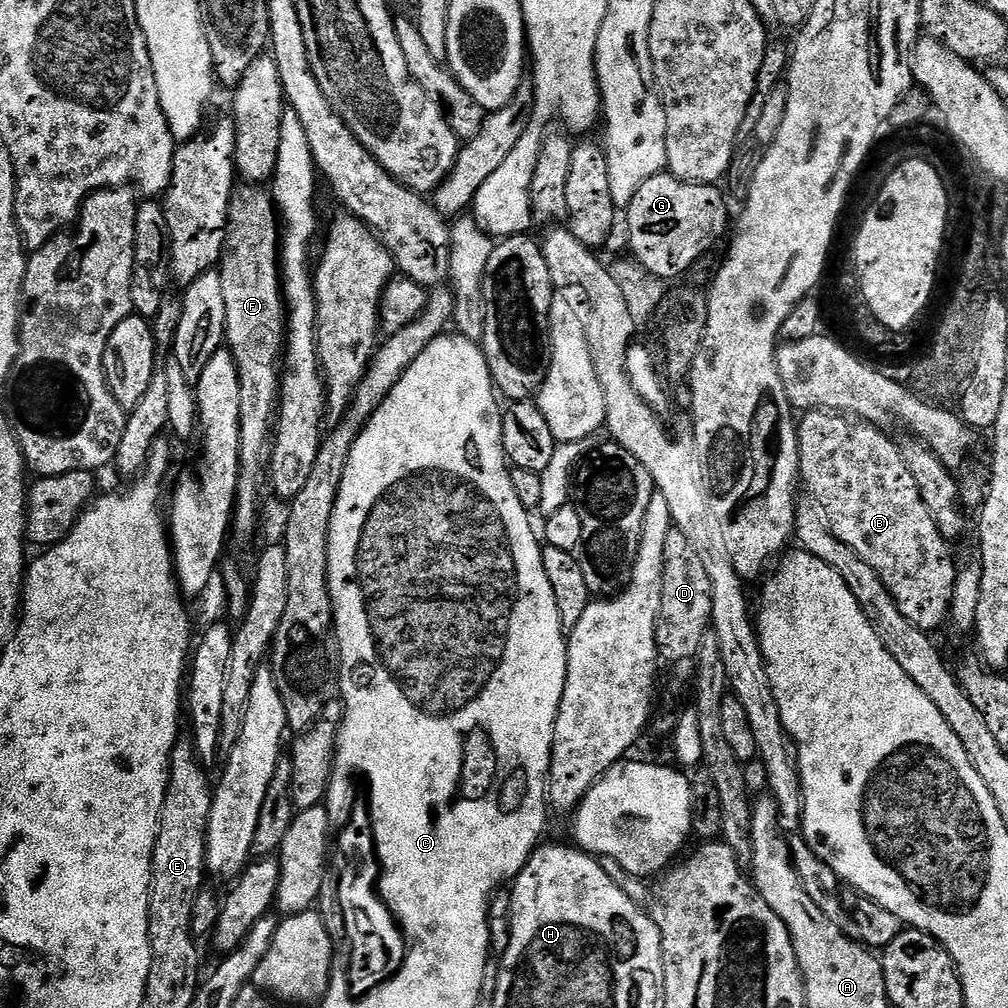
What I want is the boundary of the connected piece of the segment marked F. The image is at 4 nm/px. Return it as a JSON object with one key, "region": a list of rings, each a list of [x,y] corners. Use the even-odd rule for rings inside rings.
{"region":[[[260,186],[237,187],[228,207],[228,224],[218,271],[222,280],[222,299],[226,302],[226,348],[232,353],[238,370],[240,477],[230,530],[240,538],[250,537],[256,528],[260,479],[266,476],[266,465],[270,460],[270,433],[278,412],[282,353],[286,343],[286,309],[278,269],[281,235],[271,195]]]}

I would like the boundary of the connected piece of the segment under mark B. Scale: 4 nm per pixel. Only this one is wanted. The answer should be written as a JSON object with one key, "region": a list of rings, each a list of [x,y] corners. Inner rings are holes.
{"region":[[[805,411],[798,420],[800,480],[803,491],[805,488],[808,491],[805,493],[824,511],[834,538],[850,546],[862,562],[867,562],[874,569],[874,574],[882,578],[898,610],[907,620],[914,622],[914,626],[923,632],[932,634],[935,628],[943,624],[945,627],[949,619],[958,564],[952,561],[949,541],[944,539],[938,526],[934,526],[934,518],[930,518],[930,510],[926,510],[922,494],[918,494],[914,474],[910,474],[906,462],[902,462],[900,444],[888,435],[887,431],[874,424],[866,424],[838,412]]]}

